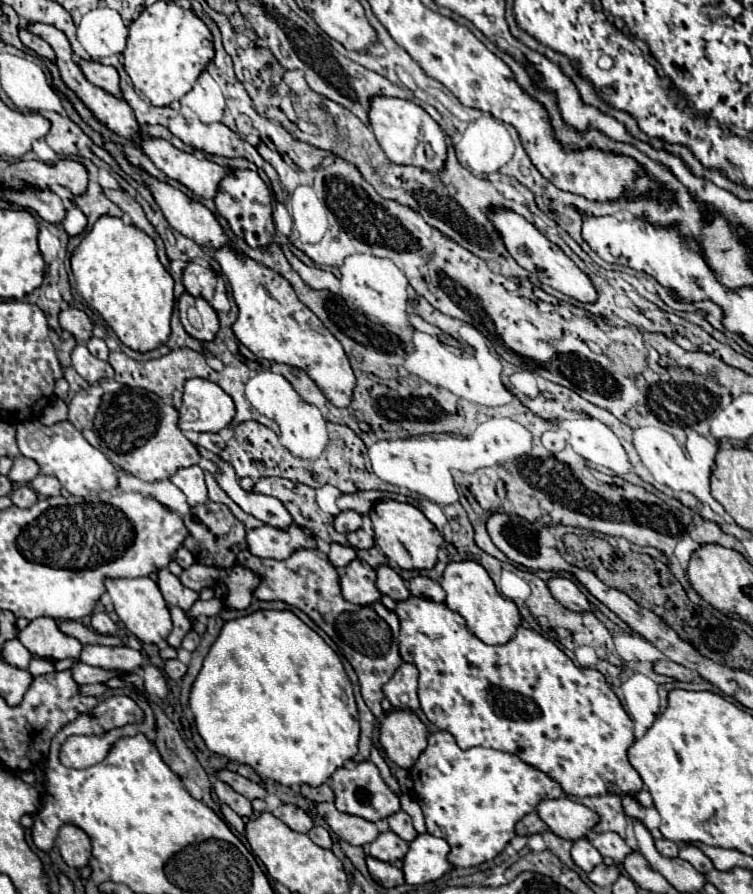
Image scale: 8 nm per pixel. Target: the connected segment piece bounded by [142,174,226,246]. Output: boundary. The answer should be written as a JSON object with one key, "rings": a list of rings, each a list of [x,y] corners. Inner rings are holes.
{"rings":[[[142,174],[142,178],[144,178],[146,188],[152,192],[156,204],[160,206],[164,218],[168,220],[168,224],[170,224],[174,230],[178,230],[178,232],[184,234],[186,238],[194,240],[198,246],[206,246],[206,242],[214,242],[214,246],[222,246],[222,242],[226,242],[226,234],[222,232],[222,226],[218,224],[216,216],[214,216],[210,210],[206,210],[200,202],[188,198],[188,196],[186,196],[184,192],[180,192],[178,188],[172,188],[168,182],[162,182],[162,180],[154,178],[154,176]]]}

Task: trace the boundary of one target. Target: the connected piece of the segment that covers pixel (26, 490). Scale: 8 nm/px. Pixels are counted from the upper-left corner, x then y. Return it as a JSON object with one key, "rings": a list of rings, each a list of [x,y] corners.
{"rings":[[[18,486],[18,488],[10,494],[10,500],[12,500],[18,508],[30,508],[30,506],[38,500],[38,494],[36,494],[30,486]]]}

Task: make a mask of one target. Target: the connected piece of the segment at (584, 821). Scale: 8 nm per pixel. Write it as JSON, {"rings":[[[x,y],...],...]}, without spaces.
{"rings":[[[568,798],[542,800],[536,806],[536,814],[556,836],[572,842],[586,838],[592,832],[592,826],[598,822],[596,812]]]}

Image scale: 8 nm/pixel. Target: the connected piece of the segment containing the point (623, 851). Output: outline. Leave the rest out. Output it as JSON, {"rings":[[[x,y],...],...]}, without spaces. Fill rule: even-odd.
{"rings":[[[600,832],[594,838],[590,838],[590,844],[602,856],[610,856],[614,860],[614,864],[620,864],[622,858],[630,852],[630,846],[626,846],[624,840],[616,832]]]}

